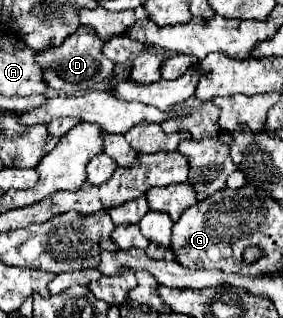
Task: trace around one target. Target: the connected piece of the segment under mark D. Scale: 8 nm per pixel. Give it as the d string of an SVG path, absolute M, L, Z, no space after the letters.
M79 25L79 29L71 33L71 37L67 37L59 47L39 51L35 61L43 67L43 81L47 87L65 95L87 93L113 73L113 63L103 55L103 39L87 25Z

